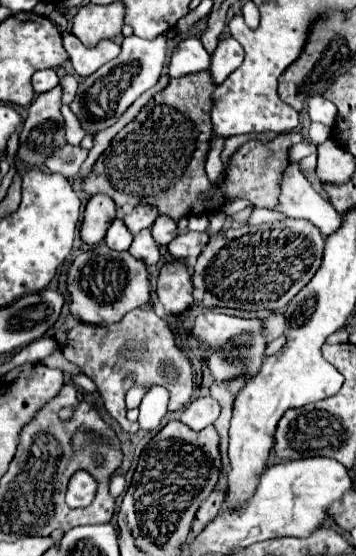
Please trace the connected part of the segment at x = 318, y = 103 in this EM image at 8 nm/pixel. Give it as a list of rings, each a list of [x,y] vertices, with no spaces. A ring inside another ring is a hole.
[[[322,95],[310,97],[308,99],[308,115],[312,121],[332,127],[336,123],[336,105],[332,101],[324,99]]]

